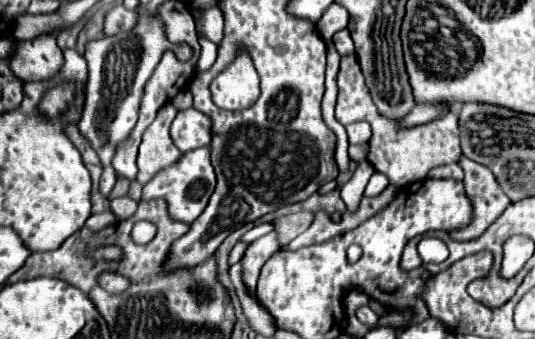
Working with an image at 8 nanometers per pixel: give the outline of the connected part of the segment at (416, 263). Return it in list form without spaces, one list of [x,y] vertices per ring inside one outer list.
[[[413,237],[407,245],[405,245],[405,251],[403,251],[403,257],[401,257],[401,269],[403,271],[411,271],[411,269],[417,269],[423,265],[419,253],[417,253],[417,243],[421,241],[423,237]]]

